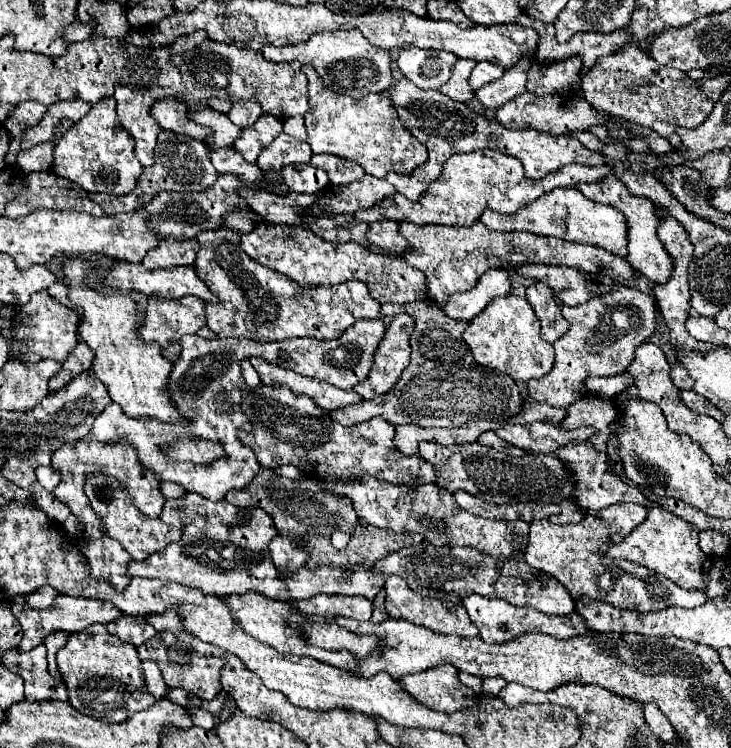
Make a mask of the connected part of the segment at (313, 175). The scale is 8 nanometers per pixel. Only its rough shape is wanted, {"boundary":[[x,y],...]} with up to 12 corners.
{"boundary":[[311,164],[285,166],[281,178],[293,192],[317,194],[327,172]]}

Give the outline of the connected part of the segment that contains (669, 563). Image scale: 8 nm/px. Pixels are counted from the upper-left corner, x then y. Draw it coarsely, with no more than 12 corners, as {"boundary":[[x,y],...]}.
{"boundary":[[649,510],[606,555],[685,590],[707,590],[697,530]]}

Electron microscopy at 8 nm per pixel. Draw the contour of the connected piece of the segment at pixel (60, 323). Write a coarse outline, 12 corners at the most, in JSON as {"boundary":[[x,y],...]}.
{"boundary":[[41,290],[17,310],[21,362],[65,362],[79,314]]}

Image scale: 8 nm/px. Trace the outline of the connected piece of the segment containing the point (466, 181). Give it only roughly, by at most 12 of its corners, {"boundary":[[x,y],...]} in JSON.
{"boundary":[[499,150],[457,154],[411,202],[401,194],[355,222],[471,226],[485,208],[513,214],[609,166],[563,166],[529,182]]}

